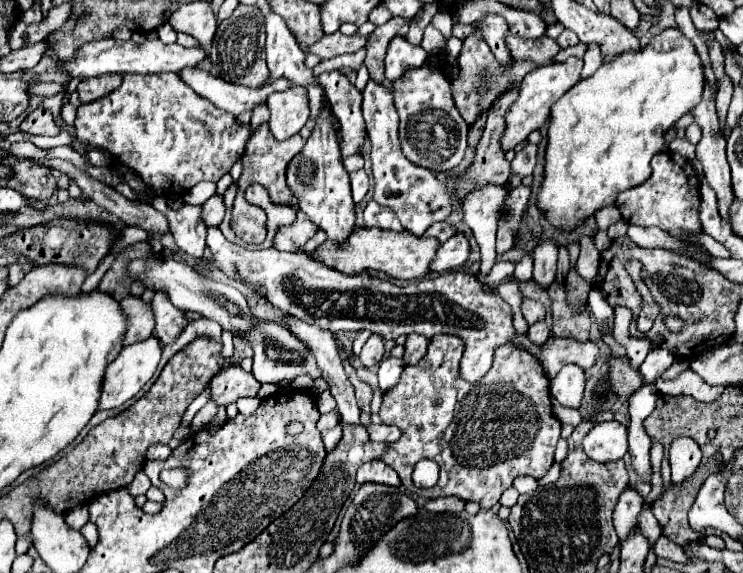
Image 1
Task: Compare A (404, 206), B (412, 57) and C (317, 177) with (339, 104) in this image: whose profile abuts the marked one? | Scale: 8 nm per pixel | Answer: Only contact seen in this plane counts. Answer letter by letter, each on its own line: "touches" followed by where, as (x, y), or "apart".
A: touches (362, 114)
B: apart
C: touches (329, 105)

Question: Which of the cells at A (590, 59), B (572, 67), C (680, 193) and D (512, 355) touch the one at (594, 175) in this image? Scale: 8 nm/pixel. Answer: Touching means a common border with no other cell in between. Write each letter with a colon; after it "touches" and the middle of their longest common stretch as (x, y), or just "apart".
A: touches (592, 73)
B: touches (561, 97)
C: touches (646, 179)
D: apart

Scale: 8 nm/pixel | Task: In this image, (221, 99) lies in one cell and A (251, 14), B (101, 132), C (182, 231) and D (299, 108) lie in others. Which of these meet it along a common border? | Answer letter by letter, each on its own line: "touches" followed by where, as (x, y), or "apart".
A: touches (237, 83)
B: touches (204, 97)
C: apart
D: touches (278, 91)

